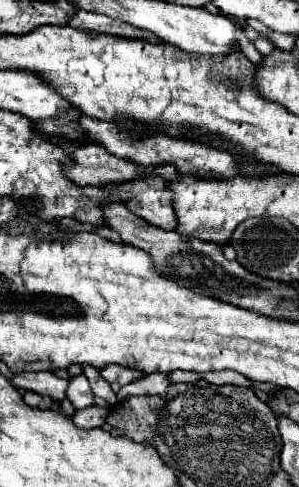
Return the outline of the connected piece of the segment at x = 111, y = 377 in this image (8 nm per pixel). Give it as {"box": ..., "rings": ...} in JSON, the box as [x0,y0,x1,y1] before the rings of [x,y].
{"box":[101,364,145,386],"rings":[[[111,364],[111,366],[105,366],[105,368],[101,370],[101,376],[103,376],[109,384],[117,382],[117,384],[125,386],[125,384],[131,384],[131,382],[135,382],[135,380],[141,380],[145,374],[141,374],[139,370],[133,370],[133,368],[125,368],[125,366]]]}

